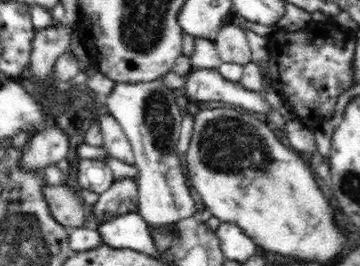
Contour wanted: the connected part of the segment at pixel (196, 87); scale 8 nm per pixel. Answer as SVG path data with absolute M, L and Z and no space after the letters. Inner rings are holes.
M192 69L180 91L198 103L224 101L244 111L270 113L270 104L263 94L242 88L240 82L226 80L218 69Z

